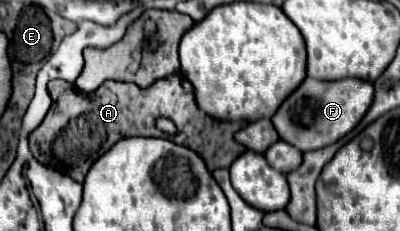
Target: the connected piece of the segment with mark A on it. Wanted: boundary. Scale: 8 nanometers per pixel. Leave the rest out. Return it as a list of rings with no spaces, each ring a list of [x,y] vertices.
[[[181,71],[163,77],[161,81],[155,81],[145,89],[137,87],[135,83],[107,81],[95,91],[95,95],[85,97],[81,97],[81,91],[75,89],[73,83],[57,79],[49,81],[49,93],[53,105],[43,123],[29,135],[29,147],[39,163],[53,169],[67,169],[67,165],[91,167],[99,159],[95,157],[95,153],[107,153],[119,139],[125,137],[161,137],[161,131],[155,129],[157,117],[167,117],[177,125],[179,133],[169,139],[199,153],[205,159],[209,171],[229,167],[241,153],[245,153],[245,147],[233,139],[239,125],[217,121],[205,115],[197,107],[193,87]]]

